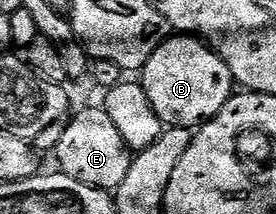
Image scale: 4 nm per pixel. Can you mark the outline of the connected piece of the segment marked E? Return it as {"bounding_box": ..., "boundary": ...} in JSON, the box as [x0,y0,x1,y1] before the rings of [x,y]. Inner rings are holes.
{"bounding_box":[56,106,132,190],"boundary":[[[102,106],[86,108],[72,116],[60,138],[60,146],[56,149],[58,164],[62,167],[59,168],[61,175],[76,178],[76,182],[84,182],[88,186],[117,190],[120,182],[124,182],[128,175],[132,153],[124,138],[120,138],[112,118],[108,118]]]}

